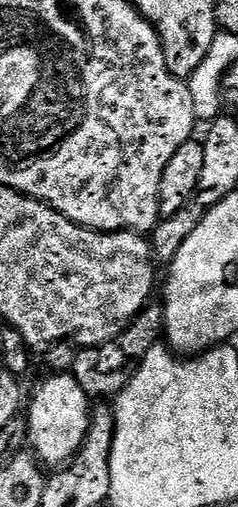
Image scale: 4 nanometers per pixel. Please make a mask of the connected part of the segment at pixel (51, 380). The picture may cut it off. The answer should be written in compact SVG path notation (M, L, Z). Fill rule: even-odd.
M53 372L45 377L49 378L38 384L29 406L29 442L38 463L56 467L68 463L85 439L89 431L91 399L79 388L72 373Z

